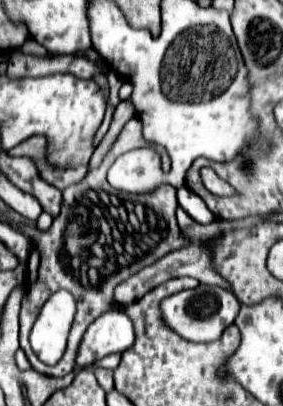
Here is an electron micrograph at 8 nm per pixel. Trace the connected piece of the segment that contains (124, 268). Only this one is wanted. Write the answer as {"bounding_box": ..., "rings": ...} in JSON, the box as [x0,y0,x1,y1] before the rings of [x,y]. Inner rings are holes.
{"bounding_box":[19,118,187,376],"rings":[[[133,118],[121,130],[117,142],[113,144],[111,152],[105,156],[105,160],[101,162],[101,166],[97,170],[89,172],[79,184],[63,190],[61,214],[59,214],[59,218],[53,220],[53,226],[47,232],[39,232],[37,228],[29,228],[29,226],[19,226],[19,230],[23,234],[27,234],[31,238],[31,242],[33,242],[33,250],[29,254],[29,260],[27,260],[27,284],[29,286],[27,286],[27,292],[23,296],[23,304],[21,304],[21,334],[19,334],[19,340],[21,340],[21,348],[27,354],[31,366],[37,372],[45,374],[45,376],[65,376],[65,374],[73,372],[73,368],[75,368],[75,354],[77,354],[79,342],[81,342],[87,326],[93,320],[97,320],[103,312],[107,312],[107,310],[113,308],[113,290],[115,290],[117,284],[121,284],[123,280],[127,280],[131,274],[137,274],[141,268],[153,264],[161,256],[165,256],[165,254],[169,254],[173,250],[179,250],[179,248],[185,248],[187,246],[187,238],[181,234],[181,230],[177,226],[177,220],[175,220],[177,190],[171,184],[163,184],[153,194],[139,194],[139,196],[135,196],[135,194],[127,194],[127,192],[115,190],[107,182],[107,170],[109,170],[109,166],[123,152],[129,152],[131,148],[139,148],[139,146],[147,146],[147,140],[141,134],[141,120],[139,118]],[[101,222],[109,222],[109,232],[103,230],[103,224]],[[59,288],[65,288],[65,290],[69,290],[75,296],[75,300],[77,300],[77,316],[75,316],[75,322],[71,326],[69,344],[67,344],[63,358],[59,360],[57,366],[47,366],[47,364],[43,364],[33,354],[33,350],[29,346],[29,332],[31,332],[31,326],[35,324],[35,320],[37,320],[39,310],[47,302],[47,298],[53,292],[57,292]]]}

